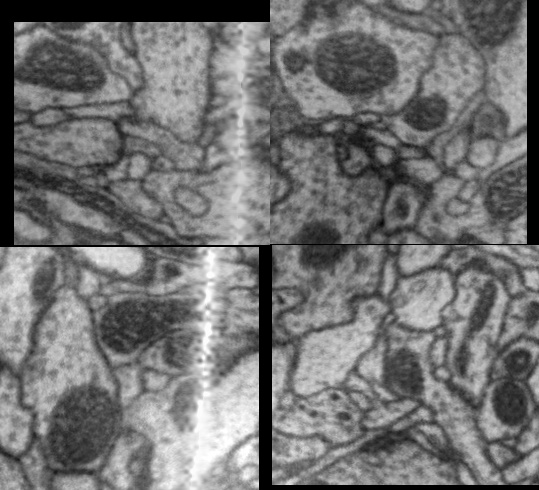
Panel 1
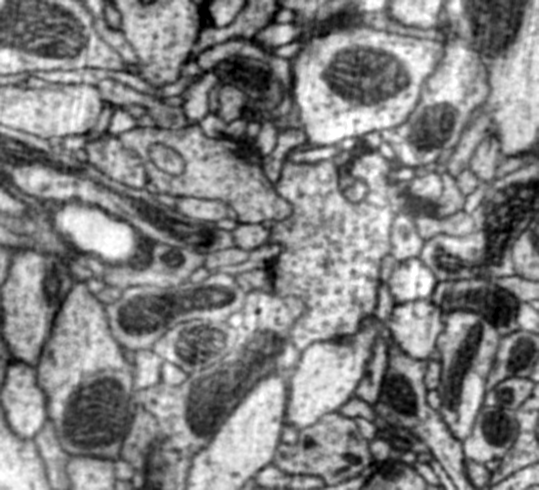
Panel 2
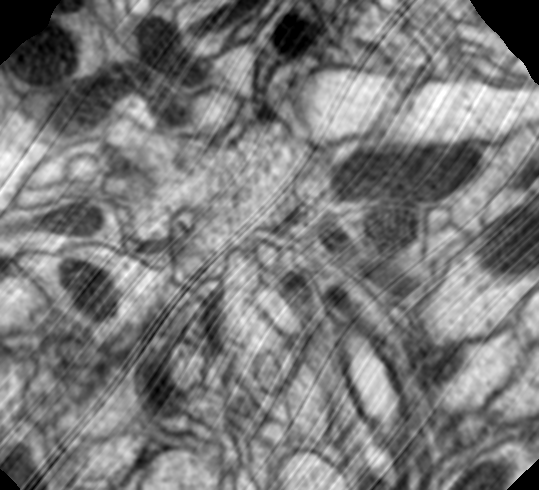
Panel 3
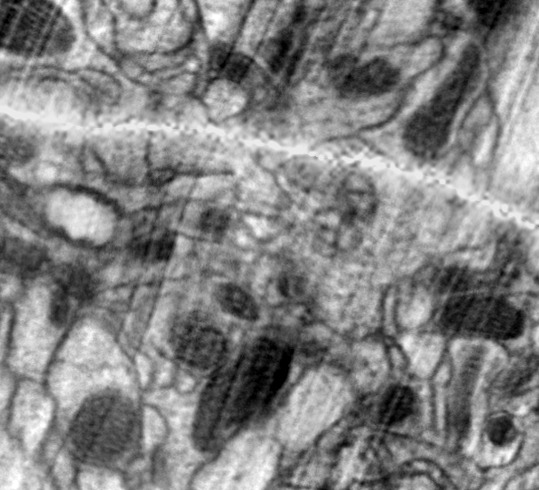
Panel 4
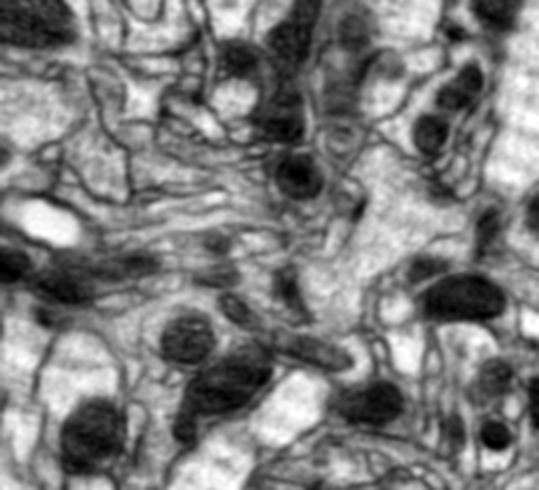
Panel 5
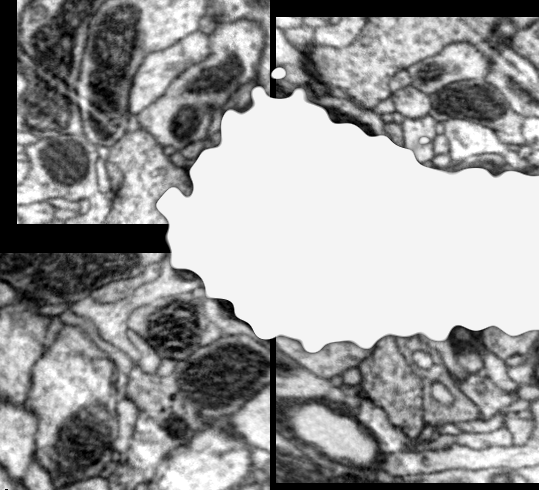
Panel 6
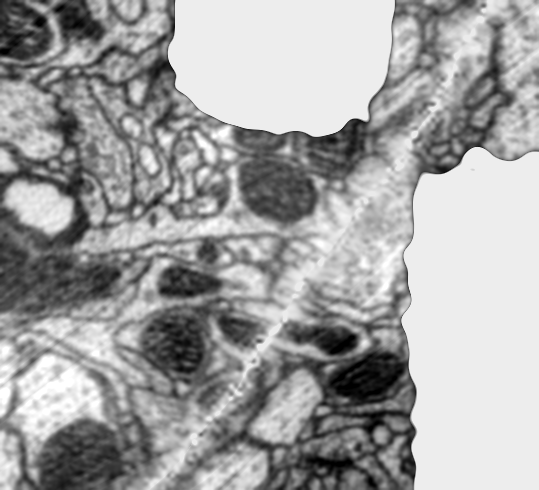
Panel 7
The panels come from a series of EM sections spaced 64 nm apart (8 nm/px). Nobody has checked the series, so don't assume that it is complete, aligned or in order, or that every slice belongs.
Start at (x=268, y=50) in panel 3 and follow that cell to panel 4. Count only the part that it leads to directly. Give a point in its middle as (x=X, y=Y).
(x=404, y=407)

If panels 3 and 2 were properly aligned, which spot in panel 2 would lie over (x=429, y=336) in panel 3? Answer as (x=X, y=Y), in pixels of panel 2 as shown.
(x=78, y=306)

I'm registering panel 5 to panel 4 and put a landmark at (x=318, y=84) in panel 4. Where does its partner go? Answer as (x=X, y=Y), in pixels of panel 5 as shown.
(x=333, y=68)

